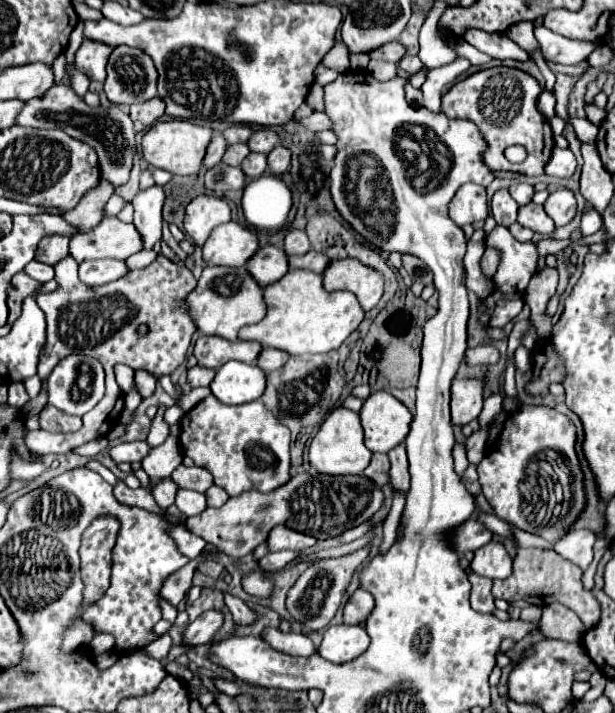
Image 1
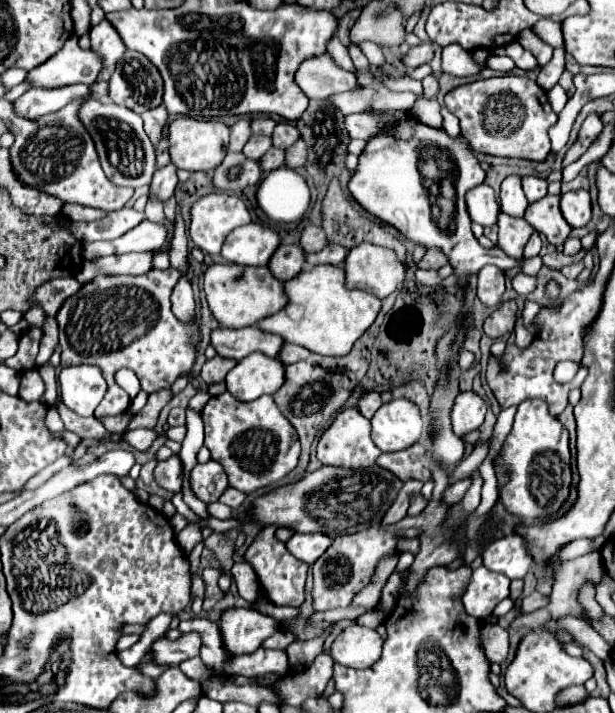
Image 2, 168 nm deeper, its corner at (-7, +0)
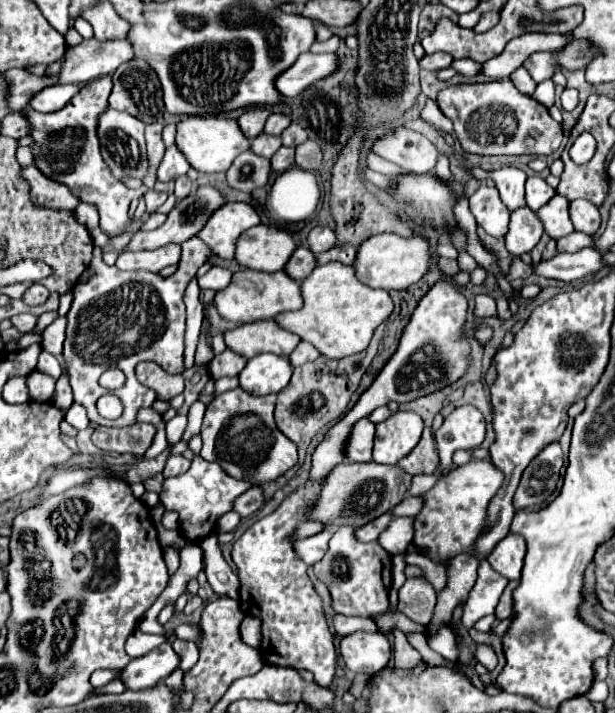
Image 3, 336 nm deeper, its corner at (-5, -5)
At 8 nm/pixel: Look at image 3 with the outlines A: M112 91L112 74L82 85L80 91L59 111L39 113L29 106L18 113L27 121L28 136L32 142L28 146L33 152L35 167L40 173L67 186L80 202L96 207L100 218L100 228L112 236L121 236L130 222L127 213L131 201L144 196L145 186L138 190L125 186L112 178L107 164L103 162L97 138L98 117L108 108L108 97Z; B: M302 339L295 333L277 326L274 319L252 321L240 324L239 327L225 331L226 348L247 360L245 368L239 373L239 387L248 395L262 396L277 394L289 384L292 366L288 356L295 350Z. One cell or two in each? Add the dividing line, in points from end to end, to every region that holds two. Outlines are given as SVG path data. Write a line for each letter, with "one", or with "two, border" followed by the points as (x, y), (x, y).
A: one
B: two, border (287, 357), (272, 352), (263, 352), (247, 360)

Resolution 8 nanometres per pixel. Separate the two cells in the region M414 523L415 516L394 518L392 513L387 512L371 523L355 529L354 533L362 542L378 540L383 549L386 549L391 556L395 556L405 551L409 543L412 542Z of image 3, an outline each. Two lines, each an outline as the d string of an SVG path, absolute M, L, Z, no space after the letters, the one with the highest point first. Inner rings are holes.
M387 512L378 517L378 519L371 521L371 523L355 529L354 533L362 542L377 541L383 531L386 531L387 527L390 527L392 522L394 522L394 516L392 513Z
M415 516L394 518L394 522L392 522L390 527L387 527L387 530L383 531L380 538L378 538L383 549L386 549L391 556L398 555L398 553L405 551L414 536L414 523Z

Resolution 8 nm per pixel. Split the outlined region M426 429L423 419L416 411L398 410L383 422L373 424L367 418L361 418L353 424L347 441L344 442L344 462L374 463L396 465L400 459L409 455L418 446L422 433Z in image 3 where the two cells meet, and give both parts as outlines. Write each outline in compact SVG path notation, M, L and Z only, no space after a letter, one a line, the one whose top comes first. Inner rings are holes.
M398 410L375 426L373 462L396 465L418 446L426 429L416 411Z
M361 418L353 424L347 441L344 442L344 462L370 463L373 461L372 450L376 424L367 418Z

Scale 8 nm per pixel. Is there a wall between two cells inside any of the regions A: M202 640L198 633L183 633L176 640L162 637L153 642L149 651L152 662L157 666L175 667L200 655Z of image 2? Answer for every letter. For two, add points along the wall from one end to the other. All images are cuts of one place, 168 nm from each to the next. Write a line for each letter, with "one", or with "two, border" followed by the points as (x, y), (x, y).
A: one

